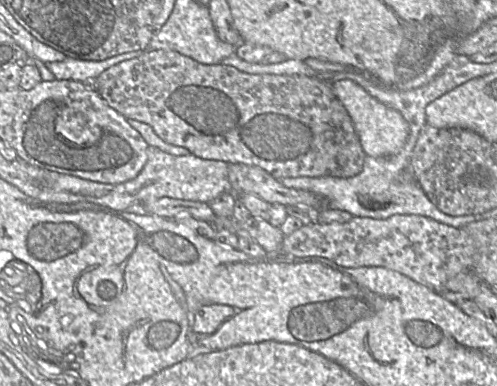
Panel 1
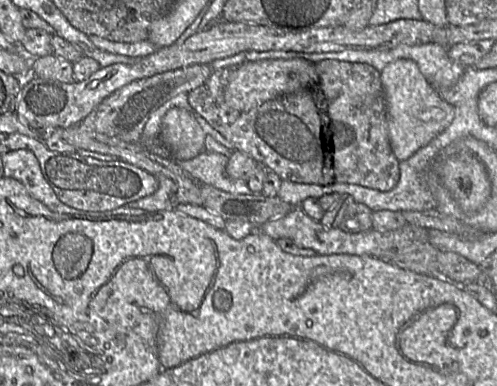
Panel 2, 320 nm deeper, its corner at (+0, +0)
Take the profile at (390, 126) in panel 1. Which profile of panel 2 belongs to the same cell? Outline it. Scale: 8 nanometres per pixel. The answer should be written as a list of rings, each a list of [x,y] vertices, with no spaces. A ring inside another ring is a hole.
[[[400,59],[388,64],[380,72],[380,78],[390,146],[395,157],[402,162],[445,131],[454,119],[455,109],[442,99],[412,60]]]

